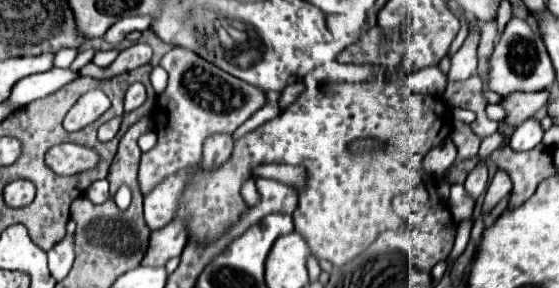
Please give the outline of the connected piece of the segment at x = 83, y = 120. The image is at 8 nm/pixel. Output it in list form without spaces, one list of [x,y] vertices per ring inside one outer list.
[[[89,91],[67,113],[63,127],[69,132],[79,131],[103,115],[105,107],[109,107],[107,95],[103,91]]]

